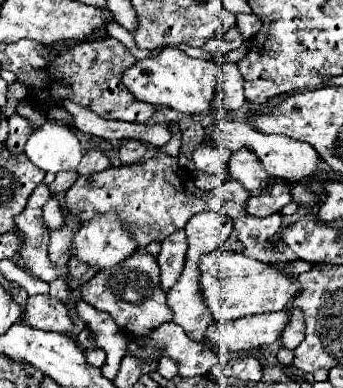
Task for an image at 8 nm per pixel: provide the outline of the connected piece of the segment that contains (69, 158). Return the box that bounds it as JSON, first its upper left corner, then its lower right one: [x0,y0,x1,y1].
[25,120,81,172]

